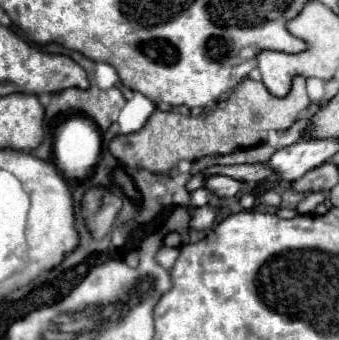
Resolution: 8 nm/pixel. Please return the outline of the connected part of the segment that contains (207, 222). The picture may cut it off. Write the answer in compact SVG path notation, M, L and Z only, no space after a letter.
M204 206L204 208L196 208L196 214L194 218L190 220L190 226L196 228L196 230L202 230L202 228L210 228L212 222L216 218L216 210L212 206Z

